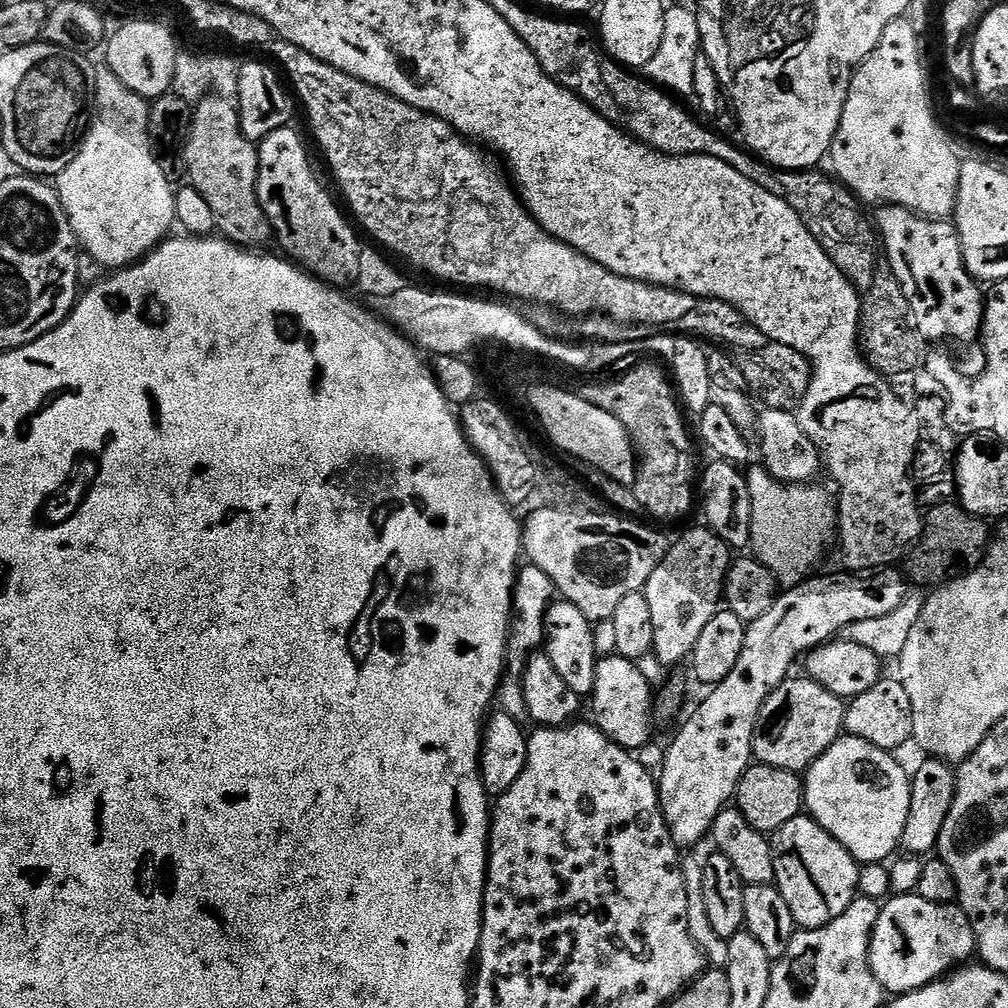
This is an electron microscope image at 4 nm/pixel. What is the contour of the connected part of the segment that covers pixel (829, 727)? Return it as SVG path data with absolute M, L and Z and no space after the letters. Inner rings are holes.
M789 678L773 688L769 692L766 702L762 702L762 710L758 710L758 718L754 722L754 734L752 735L752 755L755 763L774 766L778 770L807 773L808 767L813 764L836 740L839 740L844 732L845 701L840 697L830 694L824 686L818 686L818 682L801 678Z

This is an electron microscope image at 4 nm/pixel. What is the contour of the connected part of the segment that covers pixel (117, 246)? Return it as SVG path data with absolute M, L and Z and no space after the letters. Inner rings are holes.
M107 70L101 71L96 78L96 99L94 101L94 115L91 117L90 127L84 133L84 139L80 142L80 149L76 152L76 157L70 162L70 166L66 166L66 170L62 170L54 180L56 193L60 195L60 201L66 212L66 218L74 230L77 242L80 243L80 247L86 255L96 260L100 264L101 269L104 270L119 270L128 268L131 264L140 263L152 249L157 248L162 241L169 239L170 233L173 231L171 228L174 228L176 224L176 215L174 214L174 198L176 197L174 184L167 180L166 175L162 172L158 156L152 153L154 140L149 135L149 107L149 101L138 94L134 94L115 74Z

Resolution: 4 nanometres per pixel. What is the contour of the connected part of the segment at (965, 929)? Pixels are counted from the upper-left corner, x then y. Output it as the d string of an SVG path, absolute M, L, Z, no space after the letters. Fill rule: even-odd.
M915 894L883 901L868 946L868 966L885 993L903 994L933 984L977 955L970 918L955 903L926 902Z

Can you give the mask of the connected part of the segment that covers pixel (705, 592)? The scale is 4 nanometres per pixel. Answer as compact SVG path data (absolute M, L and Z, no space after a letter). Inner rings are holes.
M699 526L684 532L669 547L664 561L650 574L648 584L642 590L646 602L650 602L650 615L654 622L655 659L664 664L680 664L689 659L702 634L706 622L721 611L724 600L724 579L734 559L729 548L711 528Z

